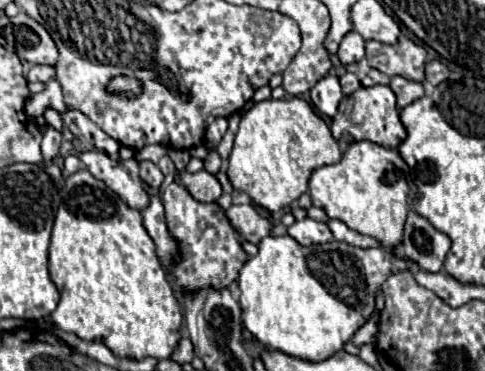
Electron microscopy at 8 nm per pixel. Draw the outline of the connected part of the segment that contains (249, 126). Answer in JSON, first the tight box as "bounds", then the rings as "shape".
{"bounds":[227,96,341,212],"shape":[[[295,96],[283,100],[271,98],[253,104],[253,108],[243,114],[229,156],[227,176],[233,188],[247,192],[255,204],[269,212],[279,212],[307,192],[311,172],[325,164],[337,164],[341,156],[329,126],[315,114],[309,102]]]}

